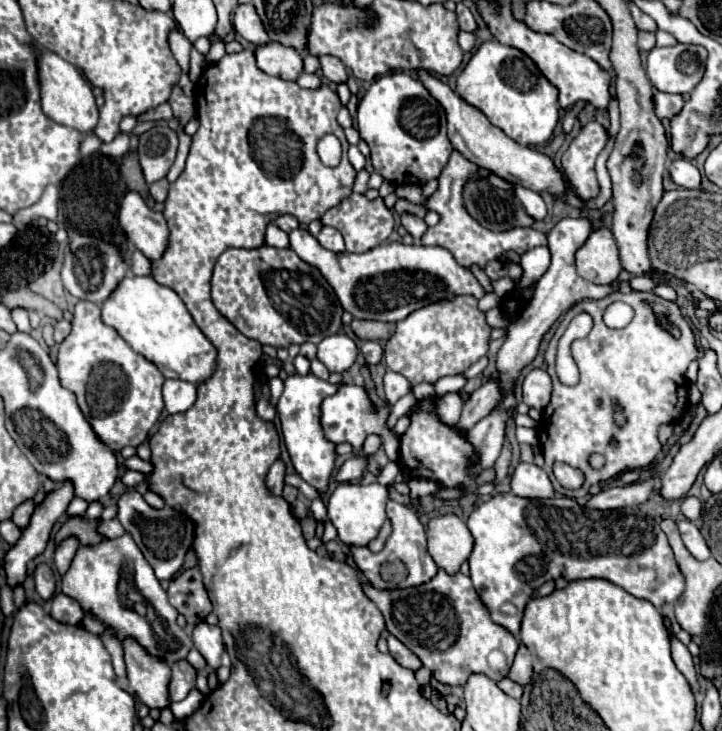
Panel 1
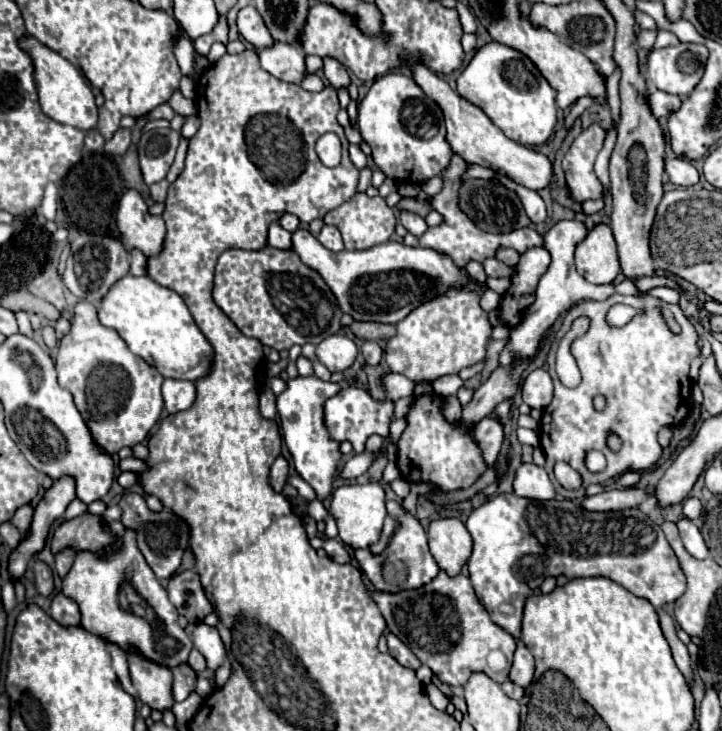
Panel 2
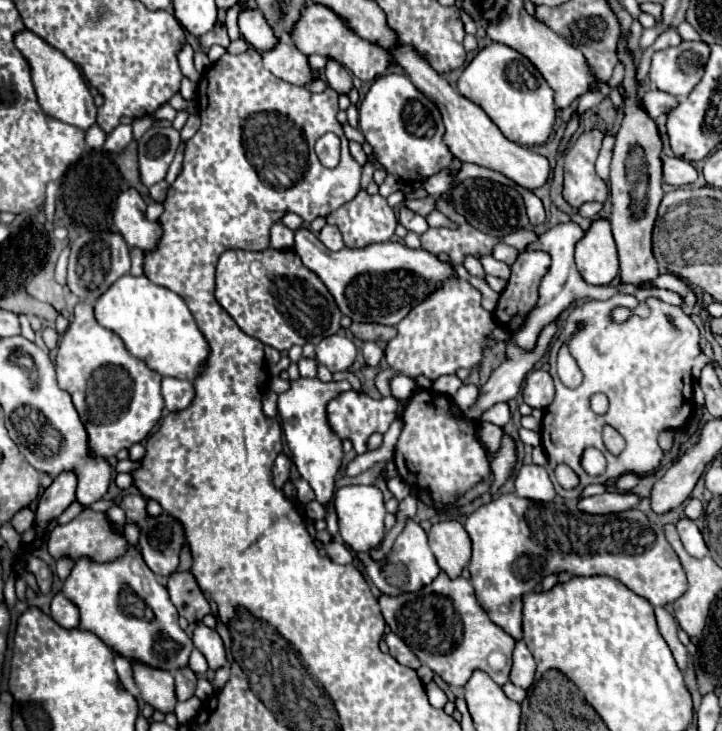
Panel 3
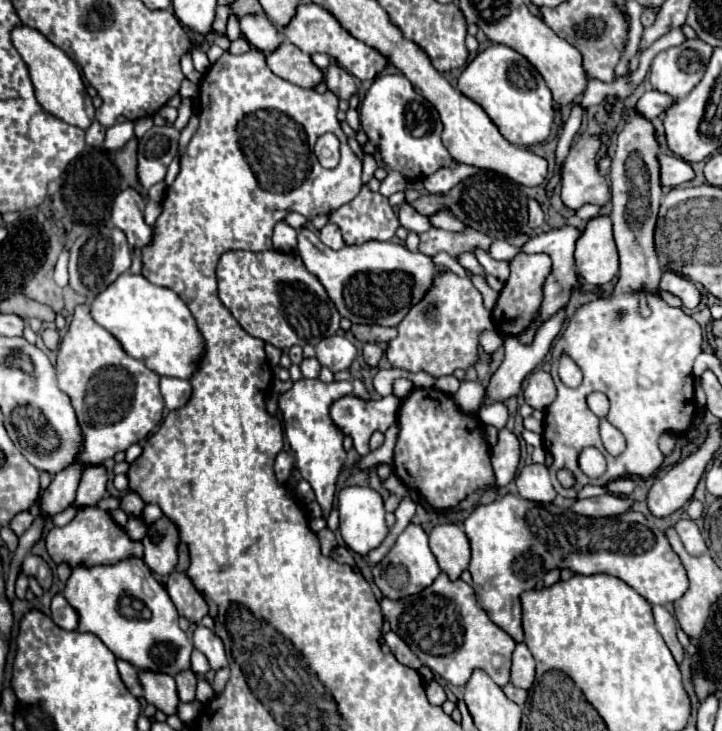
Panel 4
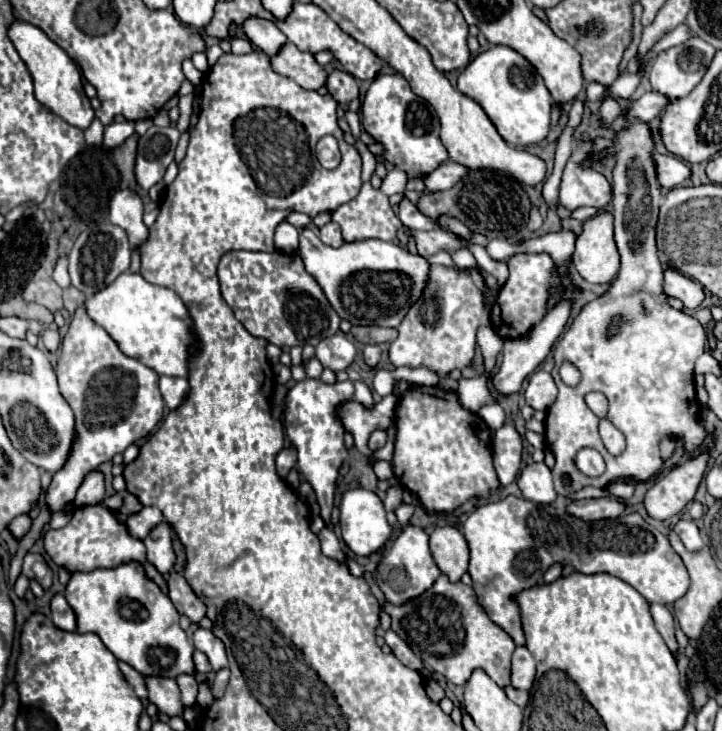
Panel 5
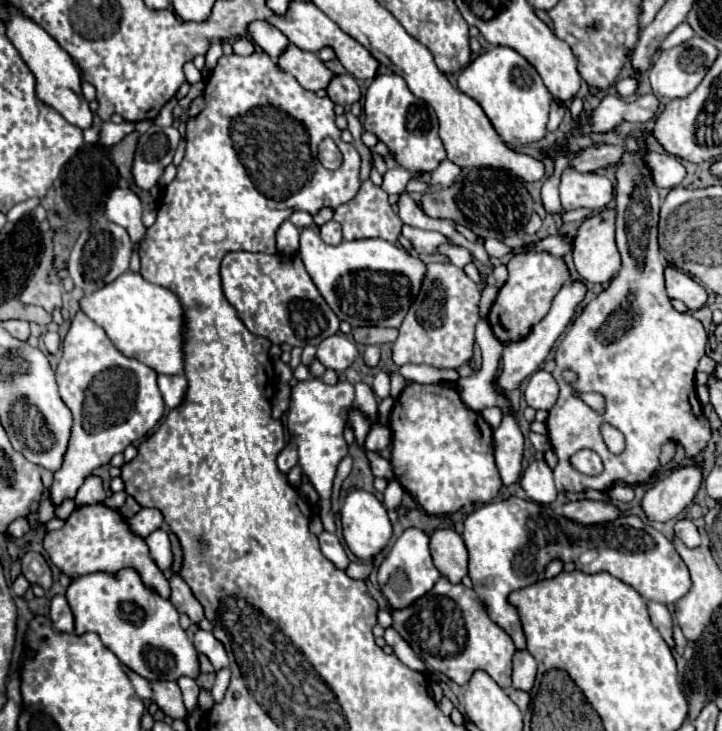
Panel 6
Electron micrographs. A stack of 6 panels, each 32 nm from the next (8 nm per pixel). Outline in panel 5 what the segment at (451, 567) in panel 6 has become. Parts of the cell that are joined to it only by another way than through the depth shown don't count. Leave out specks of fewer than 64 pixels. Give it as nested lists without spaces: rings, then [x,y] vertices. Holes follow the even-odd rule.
[[[454,526],[434,528],[430,534],[430,552],[440,572],[452,582],[458,582],[468,570],[468,544],[462,532]]]

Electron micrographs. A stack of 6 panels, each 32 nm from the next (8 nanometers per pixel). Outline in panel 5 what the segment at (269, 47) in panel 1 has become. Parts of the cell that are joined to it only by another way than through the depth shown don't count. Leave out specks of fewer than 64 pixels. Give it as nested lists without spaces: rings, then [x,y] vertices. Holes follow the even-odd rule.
[[[286,42],[282,50],[274,58],[270,58],[270,62],[278,74],[290,76],[306,90],[318,90],[326,86],[326,80],[328,80],[326,68],[316,62],[314,54],[300,52],[290,42]]]

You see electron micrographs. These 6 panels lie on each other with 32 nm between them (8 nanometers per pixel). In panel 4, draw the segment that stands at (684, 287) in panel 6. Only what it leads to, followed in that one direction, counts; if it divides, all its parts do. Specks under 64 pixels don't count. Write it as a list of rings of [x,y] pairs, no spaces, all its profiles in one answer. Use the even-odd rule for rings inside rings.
[[[670,270],[664,272],[660,288],[664,292],[670,292],[670,294],[678,296],[682,300],[682,304],[686,308],[690,308],[690,310],[694,310],[700,304],[700,300],[702,300],[700,288],[694,282],[690,282],[688,278],[684,278],[684,276],[676,274],[676,272],[670,272]]]

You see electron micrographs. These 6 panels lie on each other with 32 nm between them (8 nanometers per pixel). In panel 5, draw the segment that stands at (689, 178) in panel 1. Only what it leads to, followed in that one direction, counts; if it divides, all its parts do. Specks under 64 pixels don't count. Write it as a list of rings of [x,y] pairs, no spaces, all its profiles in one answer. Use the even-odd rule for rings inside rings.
[[[654,152],[654,166],[656,166],[658,184],[662,188],[676,188],[678,184],[682,184],[690,176],[688,166],[672,154],[664,156],[664,154]]]

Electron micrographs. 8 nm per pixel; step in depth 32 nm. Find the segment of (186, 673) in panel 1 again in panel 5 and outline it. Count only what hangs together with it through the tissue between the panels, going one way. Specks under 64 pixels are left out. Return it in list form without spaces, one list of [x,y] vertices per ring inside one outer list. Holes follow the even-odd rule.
[[[182,674],[176,678],[178,686],[180,686],[180,692],[182,692],[182,700],[184,700],[184,706],[192,708],[196,706],[196,694],[198,694],[198,682],[194,680],[194,676],[188,676],[188,674]]]

